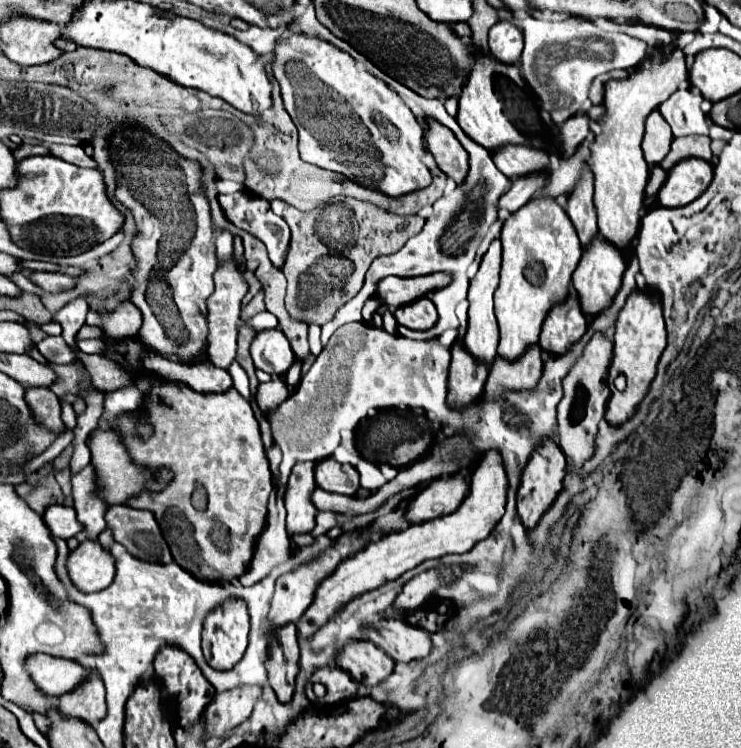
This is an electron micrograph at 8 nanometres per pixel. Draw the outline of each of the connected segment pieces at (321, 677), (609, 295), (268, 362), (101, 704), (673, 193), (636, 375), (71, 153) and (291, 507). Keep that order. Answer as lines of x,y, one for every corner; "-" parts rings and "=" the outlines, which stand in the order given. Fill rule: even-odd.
340,667
316,671
314,679
310,679
310,683
306,685
306,695
308,695
310,703
318,705
318,707
330,707
330,705
338,705
338,703
344,703
348,699
354,699
356,691
358,691
358,685
-
314,683
322,683
326,687
324,697
314,695
314,691
312,691
=
596,237
592,241
592,245
588,249
584,249
582,259
572,275
572,287
578,295
578,303
580,303
584,315
596,317
612,305
612,301
622,285
624,269
626,269
624,255
618,255
618,251
614,251
614,247
610,247
610,243
604,243
602,237
=
278,329
262,331
262,335
256,335
250,351
256,369
262,369
272,377
284,377
296,359
286,335
282,335
=
90,671
90,683
82,683
78,691
70,691
70,695
62,695
58,699
58,711
64,717
94,725
106,715
104,693
106,689
102,687
100,675
96,671
=
684,159
668,171
657,200
664,207
682,207
698,199
712,183
712,165
702,159
=
636,291
636,295
632,295
624,309
618,315
618,323
616,323
616,333
614,333
614,355
612,355
612,363
610,363
610,371
608,371
608,387
612,391
612,397
608,399
608,407
606,407
606,421
608,425
624,425
638,409
638,405
642,403
642,399
646,397
650,383
656,375
656,365
658,359
662,355
666,347
666,329
664,329
664,319
662,319
662,309
658,307
658,299
654,299
654,295
-
618,375
626,377
626,391
618,391
614,389
614,379
=
48,145
54,157
60,157
64,161
70,161
72,165
78,167
92,167
96,169
98,163
84,151
84,147
70,147
70,145
=
296,463
288,481
286,491
286,531
290,537
300,533
310,533
315,526
315,518
318,510
311,502
312,475
314,475
316,463

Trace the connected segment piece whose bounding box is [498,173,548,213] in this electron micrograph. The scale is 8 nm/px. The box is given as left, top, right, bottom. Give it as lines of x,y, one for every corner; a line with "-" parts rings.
546,173
512,179
512,187
508,189
508,193
504,193
504,195
500,197
498,209
506,209
508,213
518,211
522,205
526,205
526,203
532,199
532,195
534,195
538,189
544,189
546,181
548,181
548,175
546,175

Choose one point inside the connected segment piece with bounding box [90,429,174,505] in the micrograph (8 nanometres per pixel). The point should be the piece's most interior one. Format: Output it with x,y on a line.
121,478

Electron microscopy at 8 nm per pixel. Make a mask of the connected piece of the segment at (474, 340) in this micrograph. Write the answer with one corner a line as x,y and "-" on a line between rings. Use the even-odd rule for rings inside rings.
492,241
490,249
486,251
486,255
482,257
480,269
476,273
476,277
470,283
468,289
468,331
464,337
464,345
466,351
478,361
484,363
486,367
490,367
496,359
496,347
498,347
498,323
494,319
494,291
498,287
498,273
500,273
500,261
502,261
502,247
500,241

